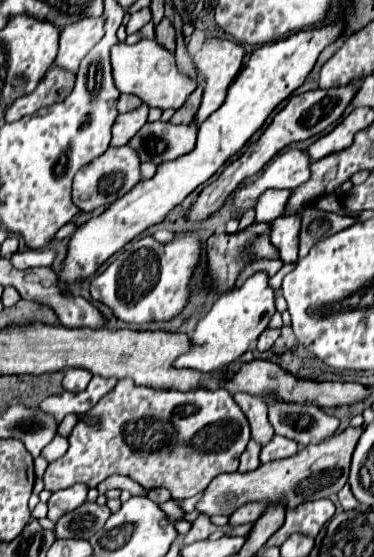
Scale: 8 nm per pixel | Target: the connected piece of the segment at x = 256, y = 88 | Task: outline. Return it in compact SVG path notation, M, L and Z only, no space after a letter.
M340 16L338 20L326 26L302 30L274 44L264 44L256 48L248 56L248 62L244 64L236 80L230 84L226 102L198 128L196 148L190 154L180 156L178 160L170 160L158 166L158 172L152 180L142 180L140 184L136 184L136 188L130 190L130 194L116 200L104 214L100 214L98 218L90 218L84 226L80 226L72 234L68 256L60 276L62 286L68 288L70 282L80 282L90 274L94 274L102 262L106 262L112 254L116 254L124 244L128 244L140 232L162 222L164 216L176 204L180 204L192 190L204 184L230 156L234 156L252 138L256 130L262 128L262 124L272 114L272 110L282 100L286 100L296 88L304 84L320 52L332 42L336 42L344 32L344 28L346 28L346 20L344 16Z

